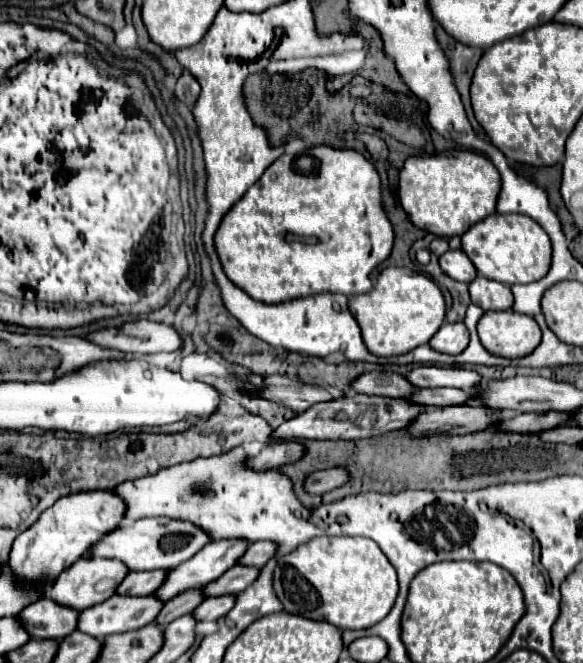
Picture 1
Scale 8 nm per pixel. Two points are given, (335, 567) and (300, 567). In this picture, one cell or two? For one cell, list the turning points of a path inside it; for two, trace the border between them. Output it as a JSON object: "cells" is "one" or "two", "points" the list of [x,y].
{"cells":"one","points":[[317,555]]}

